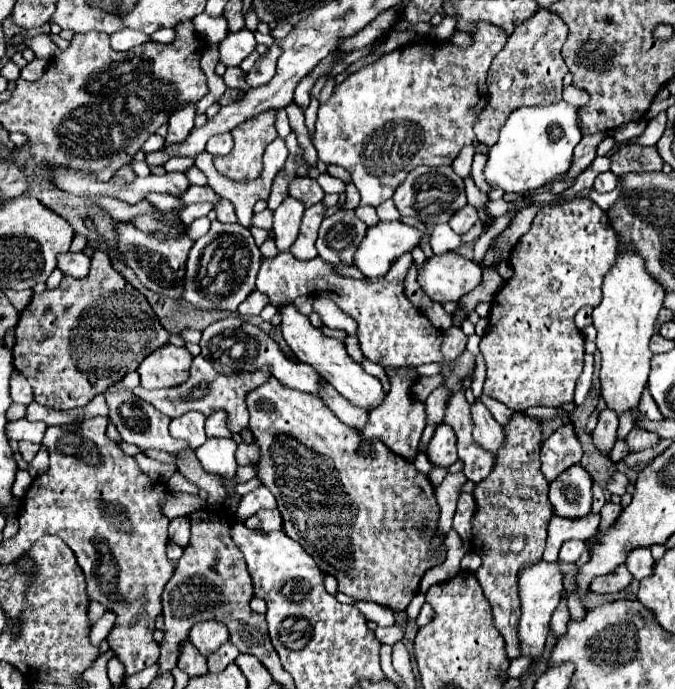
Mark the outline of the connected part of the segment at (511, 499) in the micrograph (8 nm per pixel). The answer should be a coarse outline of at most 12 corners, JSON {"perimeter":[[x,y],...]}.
{"perimeter":[[515,412],[473,490],[475,576],[521,656],[517,572],[541,560],[553,506],[541,424]]}

